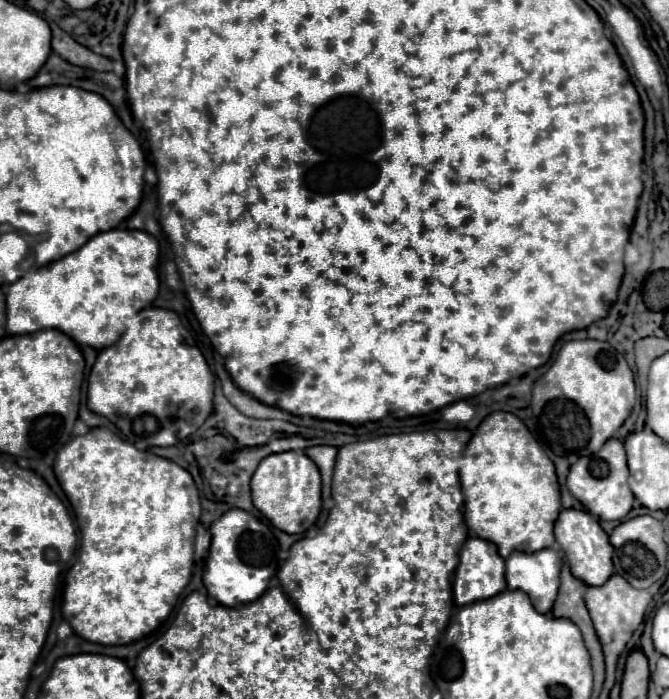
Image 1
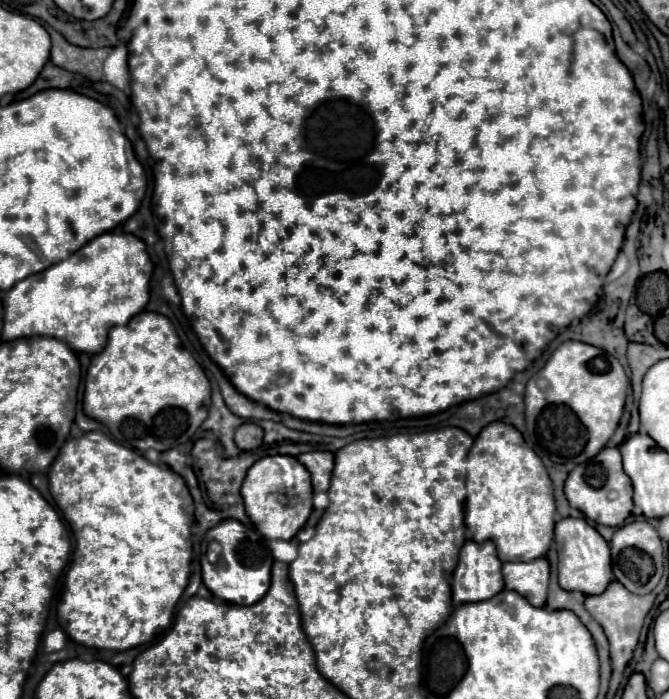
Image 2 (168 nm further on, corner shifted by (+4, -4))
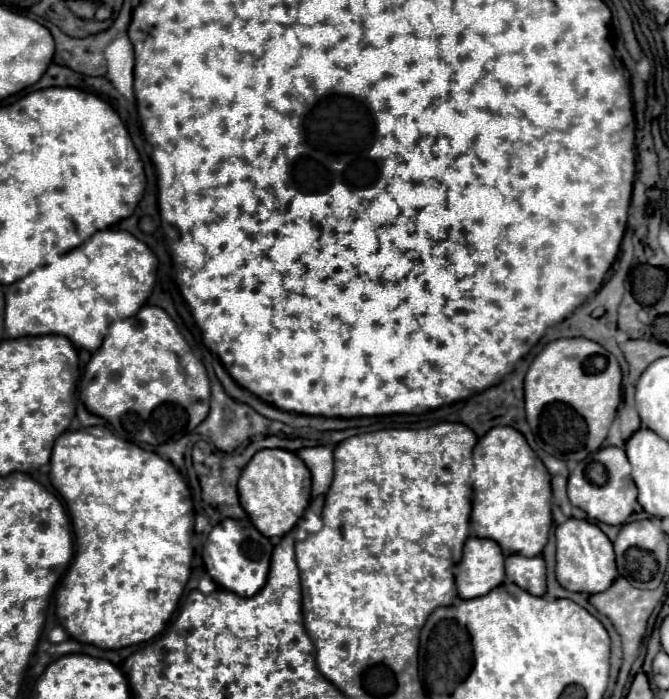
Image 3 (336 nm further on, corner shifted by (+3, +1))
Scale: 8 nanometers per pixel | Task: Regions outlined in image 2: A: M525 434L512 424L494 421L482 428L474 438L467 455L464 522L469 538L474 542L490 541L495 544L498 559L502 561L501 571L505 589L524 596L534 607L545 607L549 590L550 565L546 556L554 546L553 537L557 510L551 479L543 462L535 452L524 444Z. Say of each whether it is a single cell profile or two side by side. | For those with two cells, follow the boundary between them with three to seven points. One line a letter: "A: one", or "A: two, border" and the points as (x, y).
A: two, border (545, 557), (540, 556), (529, 561), (514, 560), (503, 563)

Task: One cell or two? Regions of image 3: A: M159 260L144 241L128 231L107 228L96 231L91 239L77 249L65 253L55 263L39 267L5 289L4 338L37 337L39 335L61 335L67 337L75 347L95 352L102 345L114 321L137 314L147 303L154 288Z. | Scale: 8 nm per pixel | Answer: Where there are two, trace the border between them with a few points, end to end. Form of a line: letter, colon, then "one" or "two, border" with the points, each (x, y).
A: one

